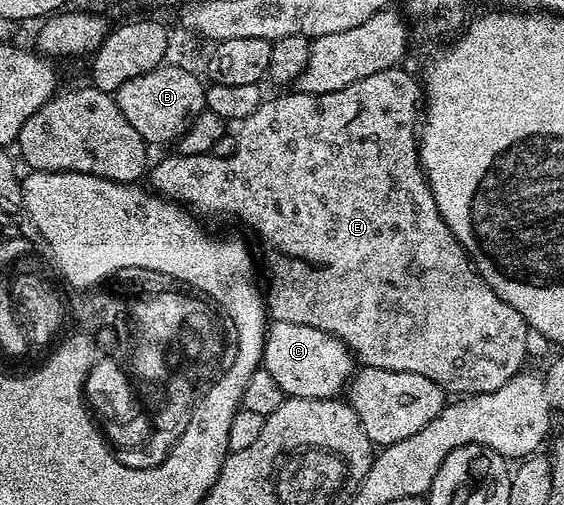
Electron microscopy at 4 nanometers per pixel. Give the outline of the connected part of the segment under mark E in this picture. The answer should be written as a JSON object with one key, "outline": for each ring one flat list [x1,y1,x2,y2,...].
{"outline":[[397,67,397,68,394,68,394,69,387,69,387,70,386,70,386,71,378,71,378,75,366,75,366,79,358,79,358,83,350,83,350,87,342,87,342,91,330,91,330,92,329,92,329,93,301,93,301,92,299,92,299,91,293,91,293,93,286,93,286,92,290,92,290,91,284,91,284,92,281,92,281,93,284,93,284,94,282,94,282,95,281,95,281,97,272,97,272,98,270,98,270,99,269,99,269,101,268,101,268,98,267,98,267,99,264,99,264,100,261,100,261,102,260,102,260,106,259,106,259,107,258,107,258,111,254,111,254,115,250,115,250,116,249,116,249,117,248,117,248,118,246,118,246,119,245,119,245,121,243,121,243,122,242,122,242,124,241,124,241,125,240,125,240,126,239,126,239,129,238,129,238,140,237,140,237,143,236,143,236,150,235,150,235,151,234,151,234,155,230,155,230,156,229,156,229,157,219,157,219,156,218,156,218,154,216,154,216,153,213,153,213,152,210,152,210,153,203,153,203,154,202,154,202,155,182,155,182,154,181,154,181,153,177,153,177,152,173,152,173,153,172,153,172,154,171,154,171,156,172,156,172,157,164,157,164,158,162,158,162,159,161,159,161,161,160,161,160,162,158,162,158,163,157,163,157,165,156,165,156,162,155,162,155,164,153,164,153,165,152,165,152,166,151,166,151,169,150,169,150,178,151,178,151,177,152,177,152,182,150,182,150,185,151,185,151,188,152,188,152,189,153,189,153,190,155,190,155,192,157,192,157,193,159,193,159,194,161,194,161,195,163,195,163,196,165,196,165,197,167,197,167,198,169,198,169,199,175,199,175,200,177,200,177,201,179,201,179,202,181,202,181,203,187,203,187,204,188,204,188,205,189,205,189,206,191,206,191,208,192,208,192,209,193,209,193,210,196,210,196,209,201,209,201,211,202,211,202,212,204,212,204,213,225,213,225,215,226,215,226,216,228,216,228,217,240,217,240,221,241,221,241,223,242,223,242,224,244,224,244,225,245,225,245,227,246,227,246,228,248,228,248,229,253,229,253,231,254,231,254,232,256,232,256,237,257,237,257,239,258,239,258,240,260,240,260,245,261,245,261,247,262,247,262,248,264,248,264,265,265,265,265,267,266,267,266,268,268,268,268,289,267,289,267,285,266,285,266,308,267,308,267,310,268,310,268,316,269,316,269,318,271,318,271,320,272,320,272,321,281,321,281,322,282,322,282,323,302,323,302,324,303,324,303,325,305,325,305,326,306,326,306,327,318,327,318,329,319,329,319,330,320,330,320,331,326,331,326,332,327,332,327,333,332,333,332,334,333,334,333,335,334,335,334,336,335,336,335,337,337,337,337,338,338,338,338,339,342,339,342,343,346,343,346,344,347,344,347,345,348,345,348,349,349,349,349,350,350,350,350,352,351,352,351,353,352,353,352,356,353,356,353,358,355,358,355,360,356,360,356,361,357,361,357,362,359,362,359,364,360,364,360,365,361,365,361,366,365,366,365,365,369,365,369,366,370,366,370,367,378,367,378,368,379,368,379,369,385,369,385,370,386,370,386,371,414,371,414,375,426,375,426,379,434,379,434,383,438,383,438,387,442,387,442,388,443,388,443,389,444,389,444,392,445,392,445,394,448,394,448,395,471,395,471,394,474,394,474,393,485,393,485,392,486,392,486,391,498,391,498,387,502,387,502,386,503,386,503,385,504,385,504,384,505,384,505,383,507,383,507,382,508,382,508,381,509,381,509,379,511,379,511,377,512,377,512,376,514,376,514,374,515,374,515,373,518,373,518,372,521,372,521,370,523,370,523,369,524,369,524,368,525,368,525,365,524,365,524,356,526,356,526,355,527,355,527,353,528,353,528,336,530,336,530,330,529,330,529,328,528,328,528,324,527,324,527,323,525,323,525,321,524,321,524,320,523,320,523,319,522,319,522,315,521,315,521,314,520,314,520,312,518,312,518,311,517,311,517,310,516,310,516,309,515,309,515,308,514,308,514,307,510,307,510,303,506,303,506,302,505,302,505,301,504,301,504,300,502,300,502,298,501,298,501,297,500,297,500,296,499,296,499,295,498,295,498,294,496,294,496,292,494,292,494,291,493,291,493,289,492,289,492,288,490,288,490,287,489,287,489,285,488,285,488,284,487,284,487,283,485,283,485,282,484,282,484,280,483,280,483,279,481,279,481,278,480,278,480,277,479,277,479,276,478,276,478,275,477,275,477,274,476,274,476,271,475,271,475,269,473,269,473,268,472,268,472,261,471,261,471,260,470,260,470,259,469,259,469,257,468,257,468,253,467,253,467,252,465,252,465,250,464,250,464,249,463,249,463,248,461,248,461,246,460,246,460,244,459,244,459,243,458,243,458,241,457,241,457,240,456,240,456,239,454,239,454,235,453,235,453,234,452,234,452,232,451,232,451,231,450,231,450,229,449,229,449,228,448,228,448,227,446,227,446,223,445,223,445,222,444,222,444,220,443,220,443,219,442,219,442,215,441,215,441,214,440,214,440,212,439,212,439,211,438,211,438,203,434,203,434,195,433,195,433,194,432,194,432,192,431,192,431,191,430,191,430,187,429,187,429,186,428,186,428,179,427,179,427,177,425,177,425,176,424,176,424,168,423,168,423,167,422,167,422,166,420,166,420,151,419,151,419,148,418,148,418,122,419,122,419,121,420,121,420,120,421,120,421,117,422,117,422,85,421,85,421,82,420,82,420,81,419,81,419,80,417,80,417,78,416,78,416,81,415,81,415,79,414,79,414,78,412,78,412,77,411,77,411,75,410,75,410,74,408,74,408,73,407,73,407,71,406,71,406,70,404,70,404,67]]}

